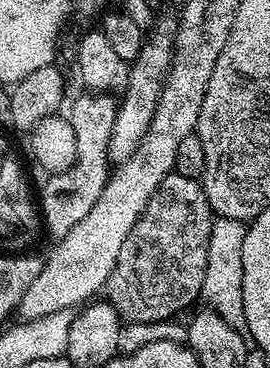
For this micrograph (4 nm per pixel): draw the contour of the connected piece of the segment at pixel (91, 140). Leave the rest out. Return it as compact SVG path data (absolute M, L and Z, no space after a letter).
M81 91L81 96L72 104L72 113L67 113L66 118L74 126L74 142L78 146L78 154L74 166L64 172L52 174L46 188L38 192L38 212L42 217L42 224L48 227L48 232L53 236L53 241L58 242L94 210L94 202L108 185L110 175L110 138L116 117L118 100L110 92Z

